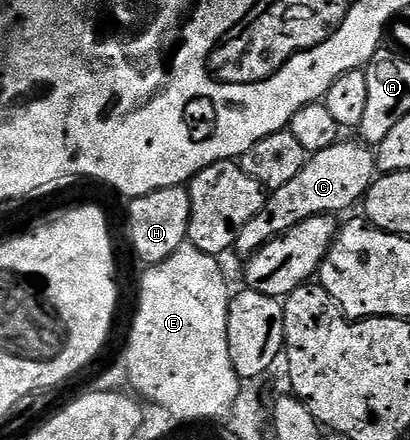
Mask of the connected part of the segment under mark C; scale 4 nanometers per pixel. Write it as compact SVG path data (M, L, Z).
M345 139L343 142L330 146L330 150L311 153L302 166L302 174L297 174L286 186L275 189L268 197L268 205L258 215L250 218L236 239L235 251L241 252L244 258L252 255L266 242L275 236L283 236L298 222L306 222L306 218L341 214L351 204L359 205L368 188L378 173L376 157L373 149L363 142Z

